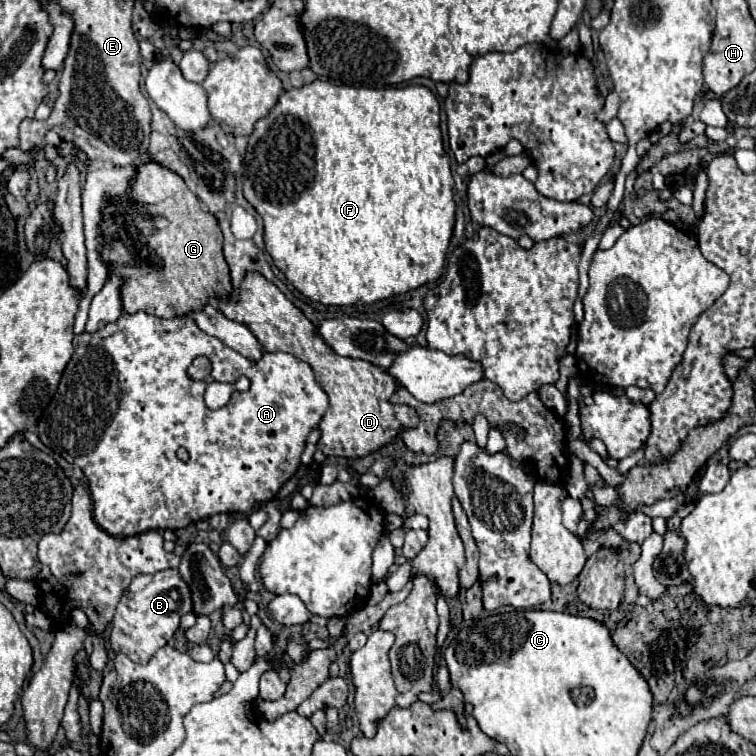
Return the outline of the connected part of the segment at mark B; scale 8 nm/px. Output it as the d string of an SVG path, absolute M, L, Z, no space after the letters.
M165 569L155 575L137 575L123 601L119 601L115 617L111 621L109 647L115 653L125 653L131 661L145 665L157 649L167 645L179 627L179 619L193 607L187 583L177 569Z

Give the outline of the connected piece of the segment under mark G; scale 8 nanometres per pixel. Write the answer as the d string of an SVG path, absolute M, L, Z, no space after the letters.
M145 163L137 169L135 183L131 187L129 199L135 199L143 203L143 207L151 213L153 219L145 221L137 213L121 213L119 221L101 221L101 235L99 235L99 253L105 263L115 263L115 271L125 279L125 285L121 289L121 301L123 309L127 313L145 311L149 315L173 319L173 317L187 317L191 311L203 309L211 297L229 297L233 291L229 267L223 257L223 235L219 229L217 219L209 211L201 211L201 203L195 193L189 191L185 181L157 165L157 163Z

